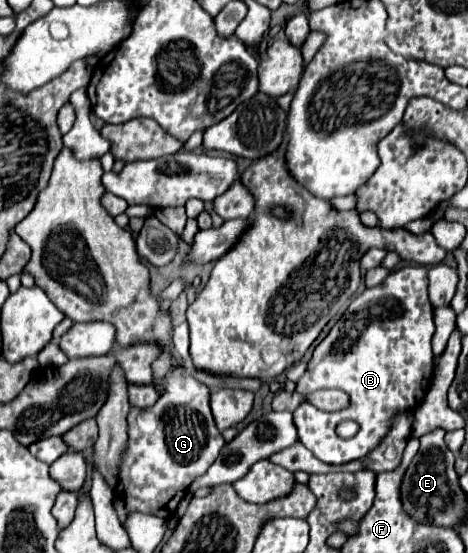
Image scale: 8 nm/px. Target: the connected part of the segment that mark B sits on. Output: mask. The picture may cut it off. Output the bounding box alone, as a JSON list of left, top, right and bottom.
[294,265,434,465]

